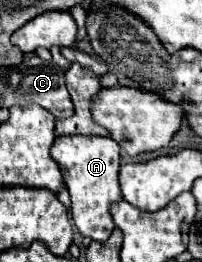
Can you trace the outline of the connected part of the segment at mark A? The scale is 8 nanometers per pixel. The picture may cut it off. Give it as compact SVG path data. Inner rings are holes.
M57 136L51 146L51 156L59 164L63 180L71 196L71 214L79 232L91 240L105 242L115 228L109 206L123 200L117 174L121 166L119 146L109 136Z

